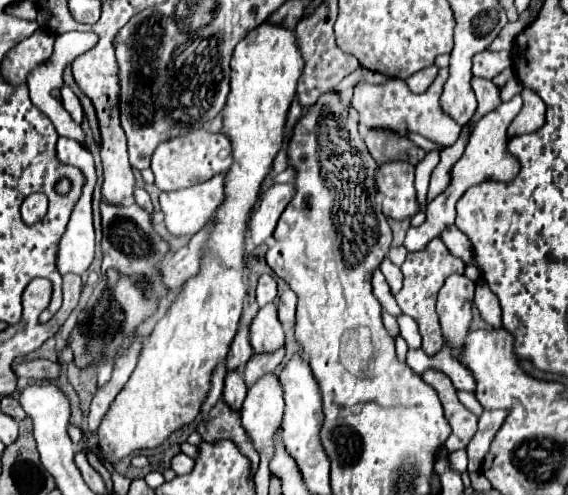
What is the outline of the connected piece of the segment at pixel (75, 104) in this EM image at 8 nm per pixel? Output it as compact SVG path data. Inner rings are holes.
M65 84L63 90L61 90L61 96L63 96L63 108L71 114L71 118L81 124L83 122L83 108L81 108L81 102L79 98L73 94L73 90Z

